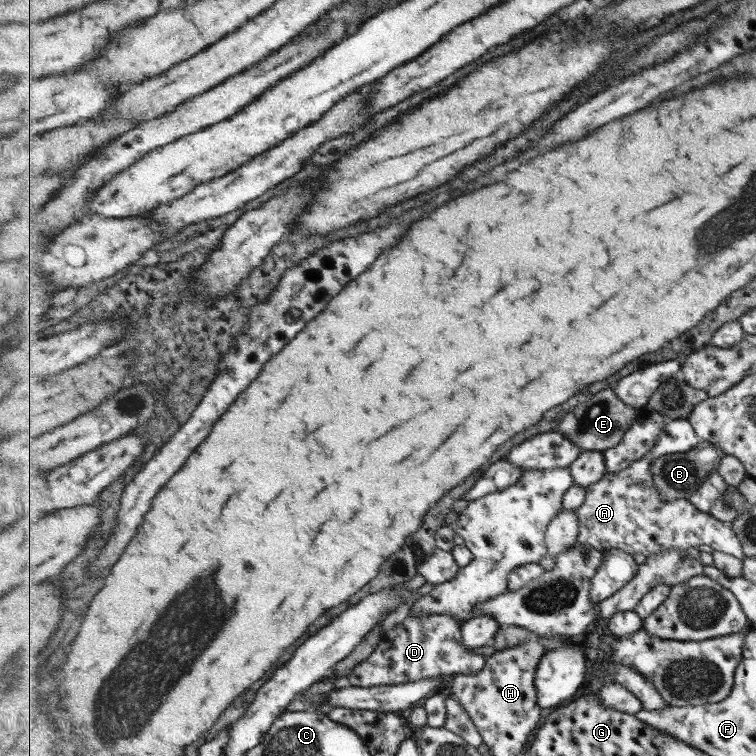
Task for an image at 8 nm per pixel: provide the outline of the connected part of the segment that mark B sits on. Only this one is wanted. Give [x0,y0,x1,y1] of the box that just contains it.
[651,441,726,501]

